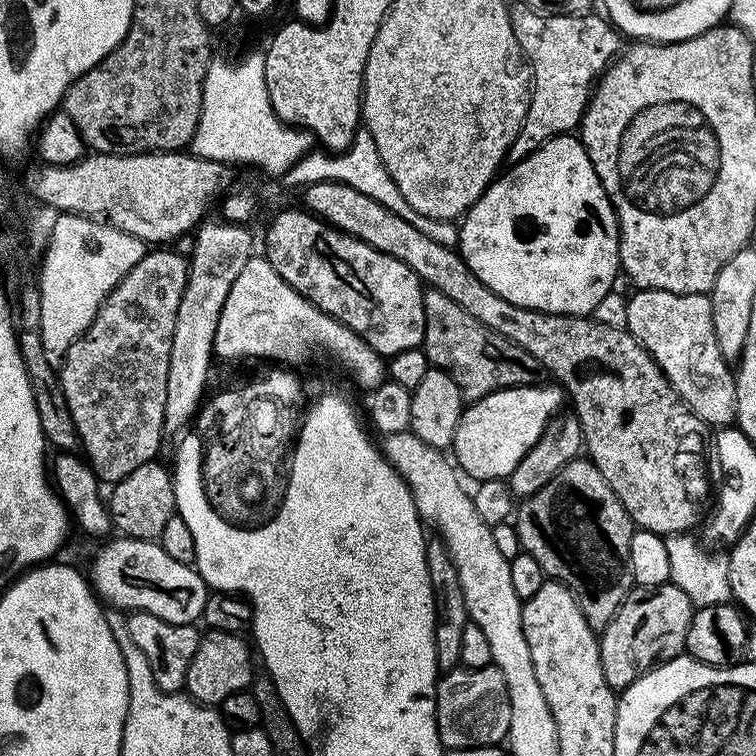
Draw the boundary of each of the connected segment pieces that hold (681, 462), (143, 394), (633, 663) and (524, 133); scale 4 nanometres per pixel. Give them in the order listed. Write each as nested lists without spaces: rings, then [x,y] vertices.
[[[336,180],[311,184],[303,189],[302,194],[303,207],[324,221],[325,225],[374,246],[374,250],[382,250],[382,254],[398,258],[398,262],[406,262],[406,266],[410,266],[410,270],[414,270],[414,274],[418,274],[421,282],[431,291],[446,294],[450,302],[458,302],[458,306],[462,306],[466,314],[478,318],[482,326],[494,330],[494,334],[502,334],[502,338],[514,342],[514,346],[522,346],[526,354],[534,354],[545,373],[564,389],[570,408],[572,404],[571,411],[582,426],[587,459],[596,465],[602,478],[606,478],[610,490],[618,494],[626,514],[630,514],[637,529],[662,537],[679,532],[691,533],[692,527],[703,518],[704,511],[706,516],[710,508],[708,464],[704,461],[706,426],[698,414],[689,410],[674,386],[670,386],[664,371],[627,328],[606,326],[588,316],[555,316],[552,312],[535,312],[514,306],[514,302],[506,302],[506,298],[494,294],[490,286],[486,286],[472,273],[455,247],[434,242],[373,198]]]
[[[168,250],[145,251],[144,257],[120,279],[118,286],[114,286],[114,290],[110,290],[110,294],[102,302],[94,322],[90,322],[90,326],[74,342],[74,346],[70,346],[64,351],[64,359],[58,364],[62,394],[66,394],[66,406],[70,406],[70,416],[74,418],[74,426],[80,435],[80,448],[83,451],[88,451],[86,453],[88,463],[92,465],[97,478],[108,486],[126,478],[126,474],[138,470],[138,466],[157,459],[161,455],[159,453],[160,443],[166,439],[164,415],[166,414],[166,382],[170,374],[170,350],[174,342],[174,322],[178,318],[178,302],[182,302],[182,294],[186,290],[186,282],[188,281],[189,261],[185,257],[183,260],[176,252],[164,251]]]
[[[671,582],[653,588],[637,587],[629,592],[614,618],[598,636],[602,674],[606,674],[608,685],[614,690],[628,688],[651,668],[681,655],[693,611],[692,599]]]
[[[513,7],[512,29],[532,70],[532,97],[506,160],[515,166],[547,140],[575,133],[597,80],[622,51],[622,36],[603,15],[550,16],[533,8]]]

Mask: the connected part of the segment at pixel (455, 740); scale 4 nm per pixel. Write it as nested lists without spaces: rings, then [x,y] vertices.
[[[457,666],[443,673],[436,685],[436,725],[445,749],[500,746],[510,730],[510,694],[502,670]]]

